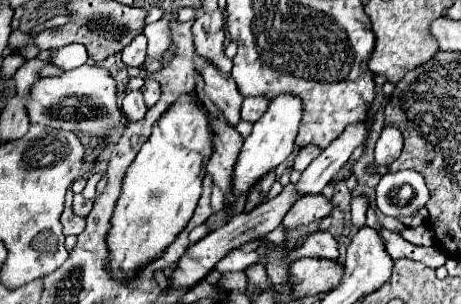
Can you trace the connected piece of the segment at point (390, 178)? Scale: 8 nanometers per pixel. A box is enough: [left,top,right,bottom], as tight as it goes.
[377,171,429,217]

